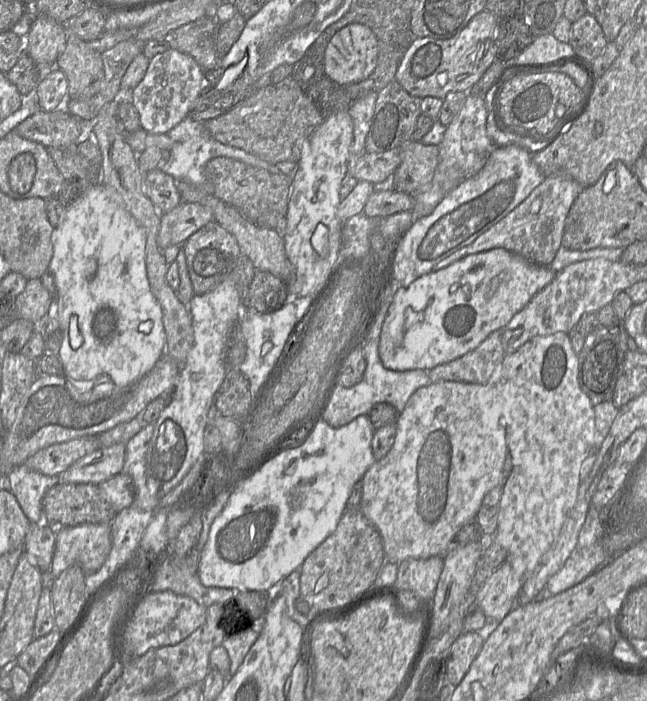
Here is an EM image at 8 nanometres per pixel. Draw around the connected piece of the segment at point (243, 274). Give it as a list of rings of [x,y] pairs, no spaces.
[[[212,221],[193,233],[181,246],[195,295],[205,294],[223,281],[231,280],[238,286],[243,298],[256,269],[250,259],[242,253],[231,233]]]

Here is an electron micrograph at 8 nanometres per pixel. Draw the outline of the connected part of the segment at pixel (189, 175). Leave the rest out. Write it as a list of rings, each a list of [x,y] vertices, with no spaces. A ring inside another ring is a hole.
[[[186,117],[167,135],[173,141],[173,146],[170,159],[162,167],[162,171],[175,180],[187,180],[213,193],[212,185],[205,174],[205,166],[214,158],[212,145],[215,139],[208,133],[205,122]]]

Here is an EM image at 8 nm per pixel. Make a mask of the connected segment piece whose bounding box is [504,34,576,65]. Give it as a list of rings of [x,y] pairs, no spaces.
[[[546,34],[537,37],[519,56],[504,63],[551,63],[574,56],[576,53],[569,43],[559,41],[552,34]]]

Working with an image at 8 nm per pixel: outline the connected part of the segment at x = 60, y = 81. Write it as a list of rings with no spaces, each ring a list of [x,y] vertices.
[[[54,66],[54,70],[36,85],[35,90],[38,93],[39,106],[42,111],[61,108],[68,98],[67,77],[61,69]]]

